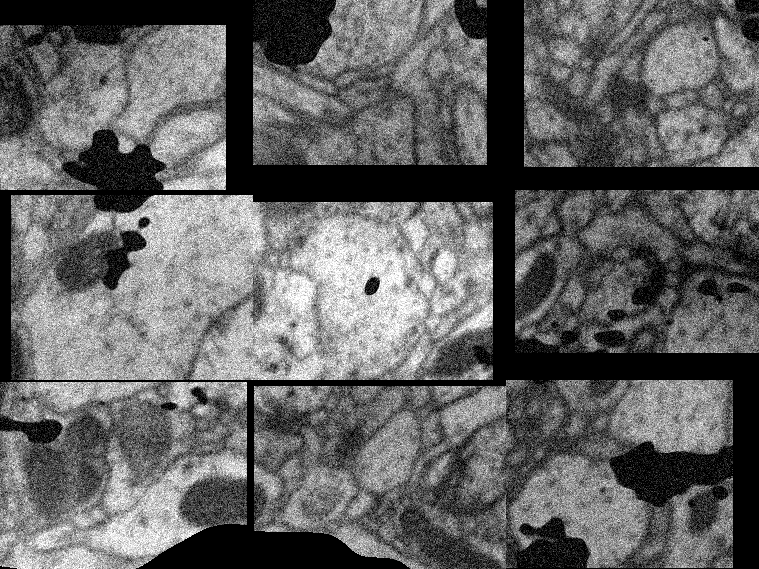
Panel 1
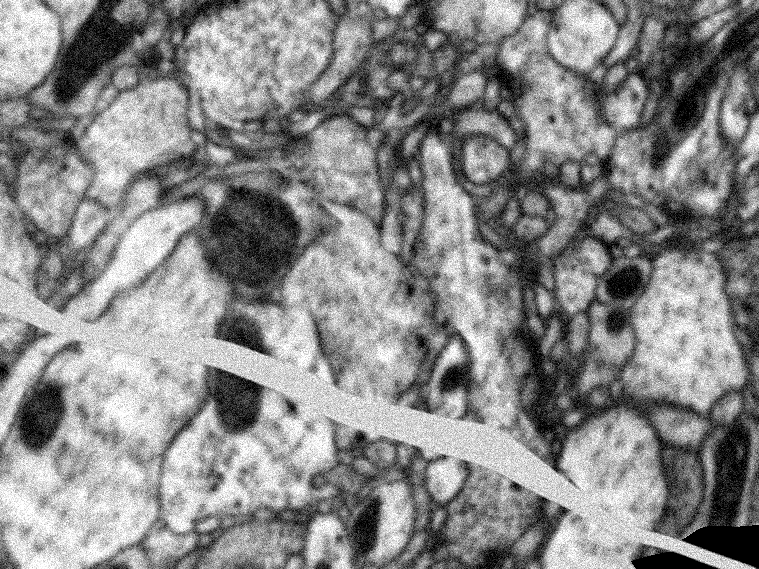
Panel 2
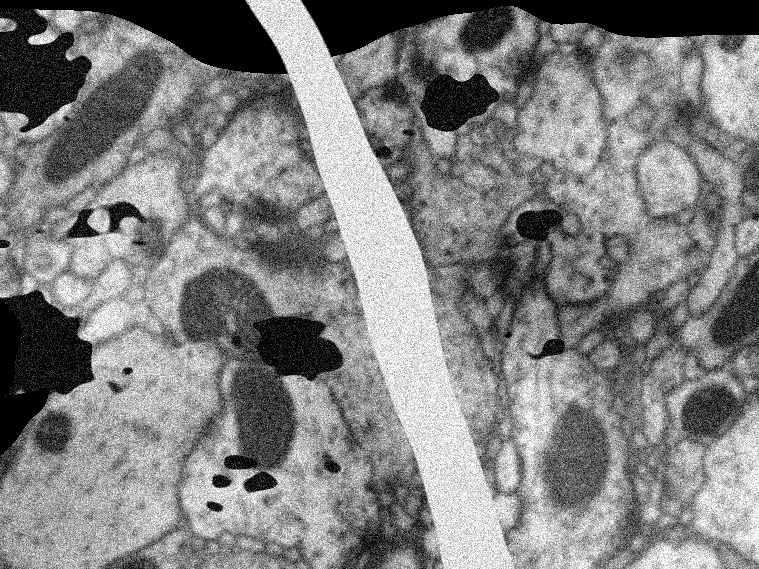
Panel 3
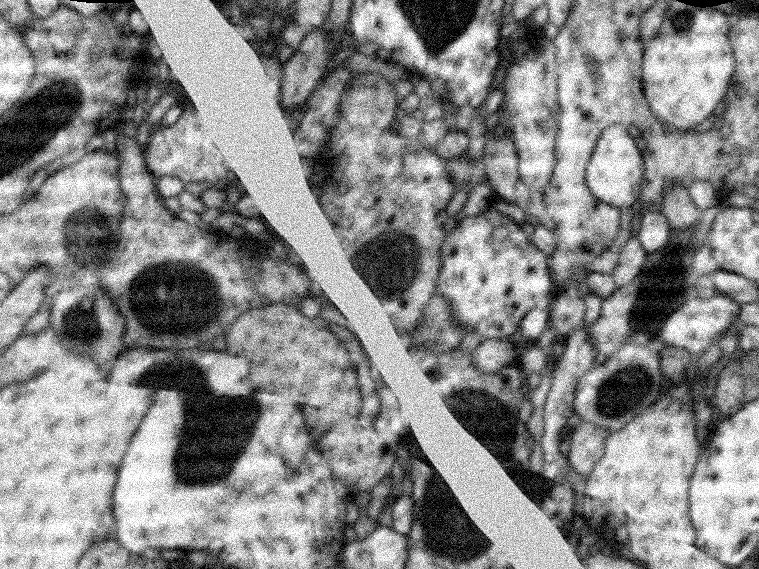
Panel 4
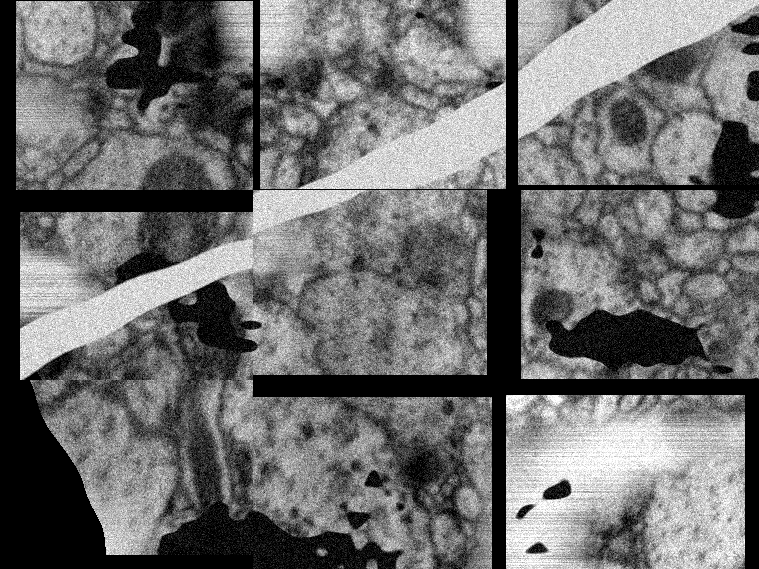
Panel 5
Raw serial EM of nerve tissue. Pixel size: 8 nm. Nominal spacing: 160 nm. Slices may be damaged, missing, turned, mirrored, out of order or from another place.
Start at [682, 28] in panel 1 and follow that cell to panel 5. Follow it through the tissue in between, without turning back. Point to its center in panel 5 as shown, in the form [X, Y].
[699, 159]

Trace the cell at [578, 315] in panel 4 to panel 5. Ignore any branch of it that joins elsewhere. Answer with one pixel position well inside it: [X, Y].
[707, 287]

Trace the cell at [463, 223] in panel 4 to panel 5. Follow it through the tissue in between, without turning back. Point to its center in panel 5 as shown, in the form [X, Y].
[578, 308]

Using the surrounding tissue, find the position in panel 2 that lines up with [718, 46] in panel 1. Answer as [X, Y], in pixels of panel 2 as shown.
[617, 7]

